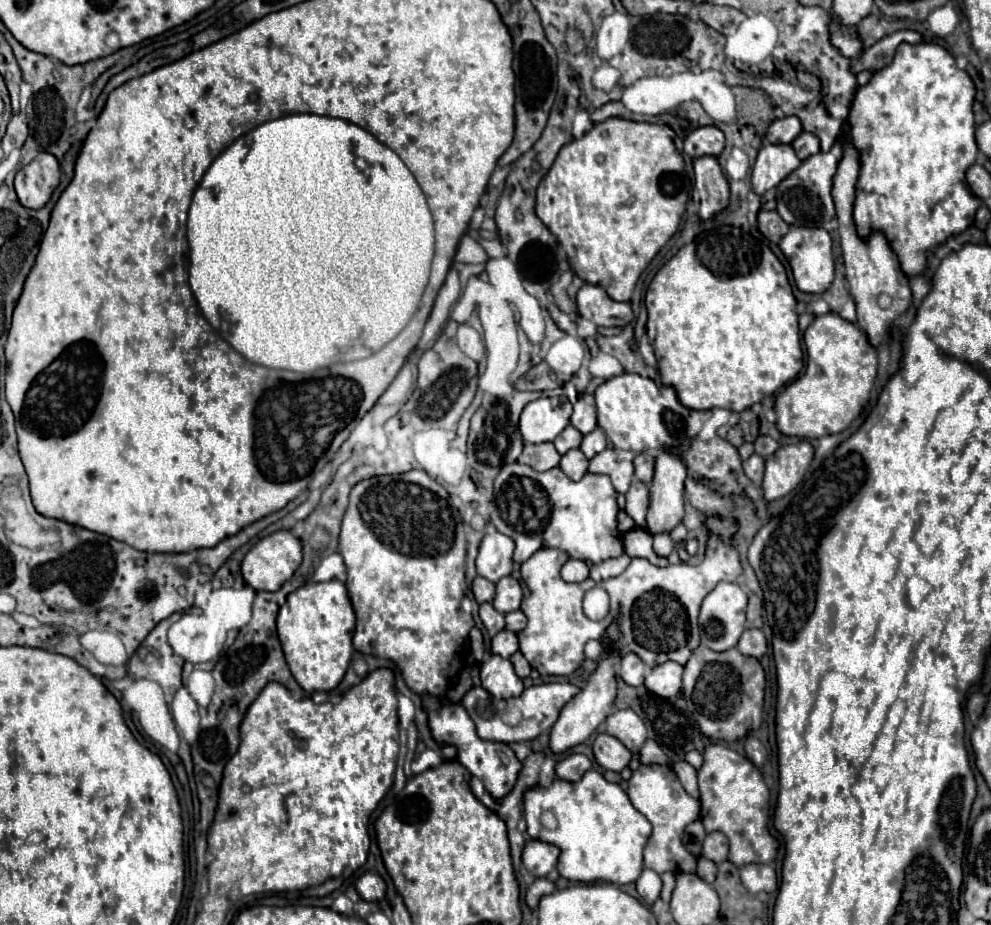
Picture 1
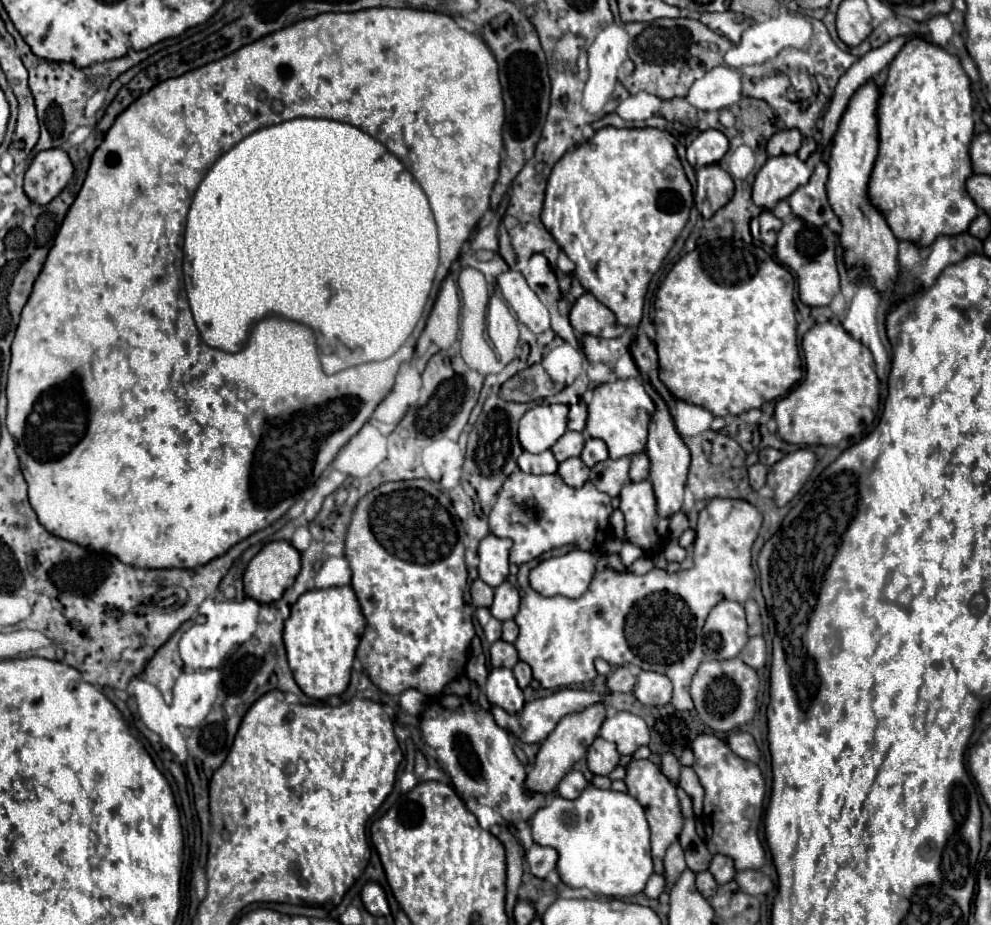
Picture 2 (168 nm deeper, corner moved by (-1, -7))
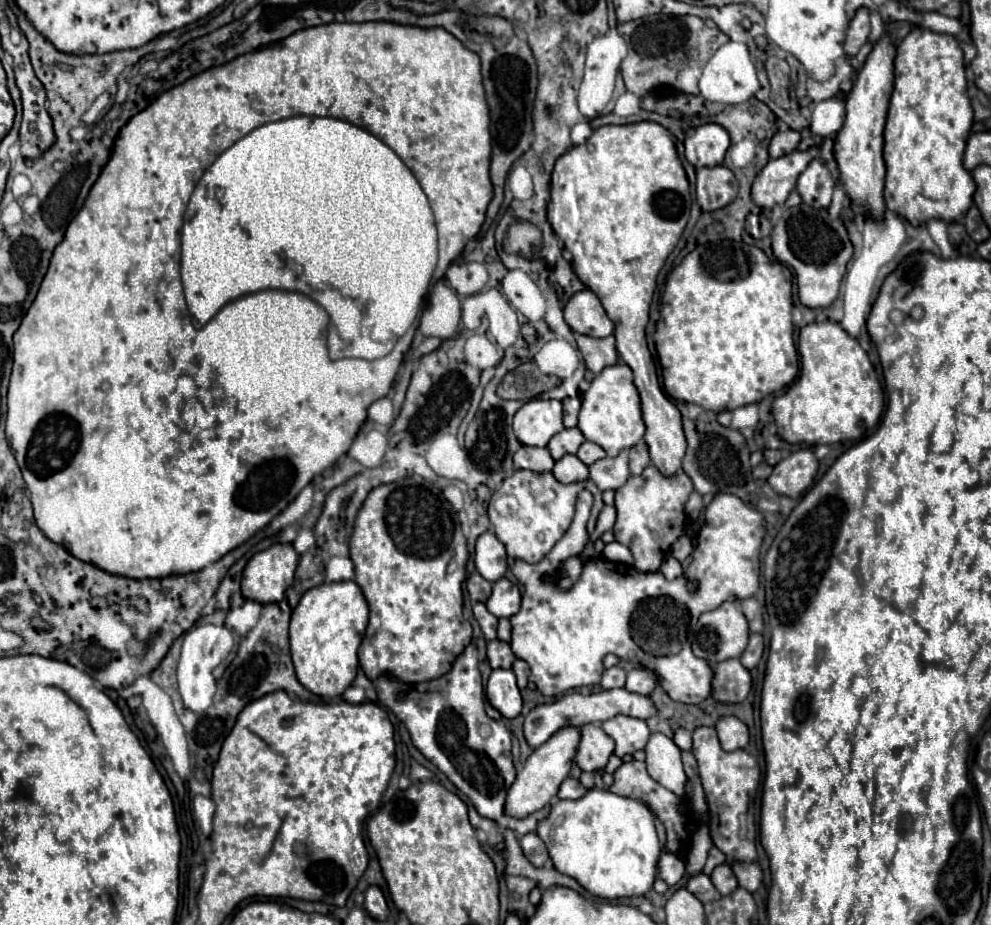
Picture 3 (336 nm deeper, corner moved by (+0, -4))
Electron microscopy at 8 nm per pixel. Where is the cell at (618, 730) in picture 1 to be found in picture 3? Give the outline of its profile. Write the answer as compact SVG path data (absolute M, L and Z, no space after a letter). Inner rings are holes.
M614 716L606 722L602 722L604 732L616 742L616 756L634 754L636 750L642 750L650 738L650 730L644 720L632 718L632 716Z

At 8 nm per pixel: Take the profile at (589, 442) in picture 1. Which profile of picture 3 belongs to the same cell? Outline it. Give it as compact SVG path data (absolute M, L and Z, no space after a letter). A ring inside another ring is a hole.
M584 442L584 444L580 446L580 450L578 450L576 456L578 456L586 466L590 466L590 464L594 464L596 460L606 458L606 452L602 452L602 448L598 448L598 444L594 444L594 442Z

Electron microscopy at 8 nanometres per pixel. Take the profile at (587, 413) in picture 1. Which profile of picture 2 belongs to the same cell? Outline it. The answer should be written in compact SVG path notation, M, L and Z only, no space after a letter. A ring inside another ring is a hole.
M579 401L577 405L571 405L569 407L569 429L571 431L579 431L583 433L585 431L585 425L587 425L587 405L583 401Z

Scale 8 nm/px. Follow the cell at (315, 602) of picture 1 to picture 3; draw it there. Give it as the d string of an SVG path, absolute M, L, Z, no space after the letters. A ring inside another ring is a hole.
M354 580L320 584L308 590L292 612L290 622L290 652L302 686L318 696L340 696L356 678L358 646L366 624L368 604Z

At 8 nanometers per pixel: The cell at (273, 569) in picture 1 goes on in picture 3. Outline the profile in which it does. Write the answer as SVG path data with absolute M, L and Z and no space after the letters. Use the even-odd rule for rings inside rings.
M274 544L252 556L242 574L242 594L260 604L280 602L294 580L298 554L292 544Z

